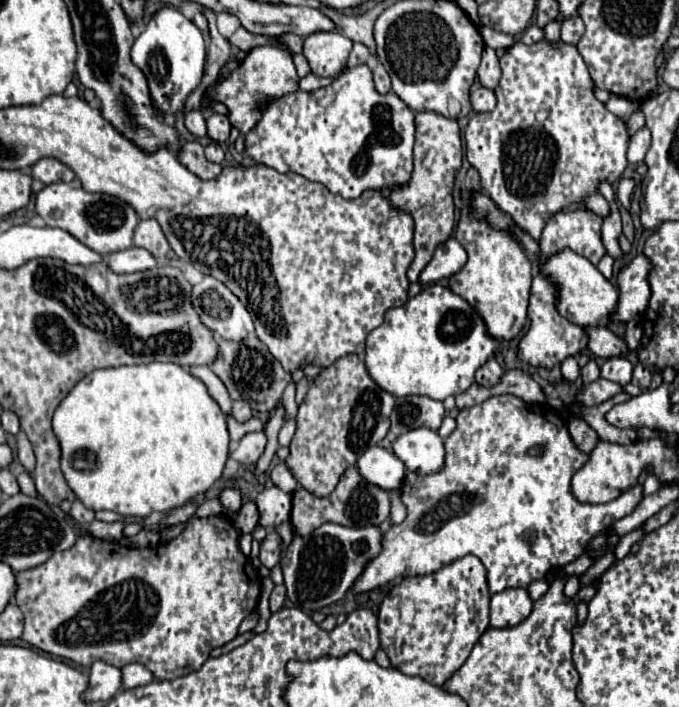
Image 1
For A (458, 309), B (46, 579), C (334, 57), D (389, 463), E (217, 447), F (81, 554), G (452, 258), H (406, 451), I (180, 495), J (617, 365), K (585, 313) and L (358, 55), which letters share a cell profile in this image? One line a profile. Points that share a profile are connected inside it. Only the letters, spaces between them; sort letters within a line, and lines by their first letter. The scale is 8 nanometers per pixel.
A
B F
C
D
E I
G
H
J
K
L

